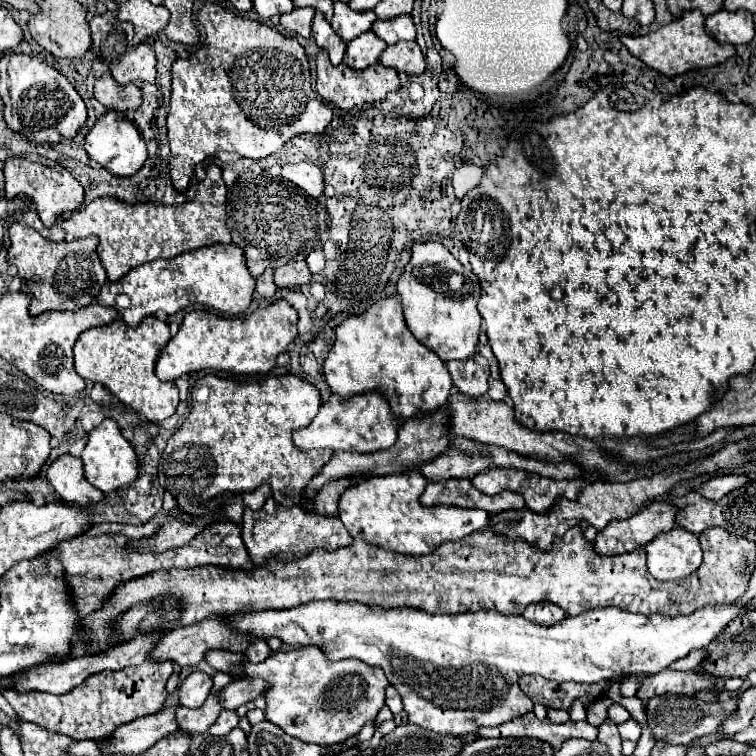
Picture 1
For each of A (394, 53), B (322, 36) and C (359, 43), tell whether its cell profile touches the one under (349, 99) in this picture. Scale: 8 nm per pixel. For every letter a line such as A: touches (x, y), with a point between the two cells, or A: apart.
A: touches (388, 66)
B: touches (330, 58)
C: touches (355, 67)

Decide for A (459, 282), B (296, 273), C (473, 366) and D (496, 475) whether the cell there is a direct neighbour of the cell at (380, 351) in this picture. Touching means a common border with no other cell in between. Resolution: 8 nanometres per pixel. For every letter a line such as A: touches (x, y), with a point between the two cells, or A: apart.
A: touches (414, 335)
B: apart
C: touches (450, 375)
D: apart

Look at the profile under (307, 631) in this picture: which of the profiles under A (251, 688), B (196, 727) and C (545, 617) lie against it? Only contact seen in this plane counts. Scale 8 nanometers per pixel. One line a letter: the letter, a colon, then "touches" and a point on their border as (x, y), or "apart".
A: apart
B: apart
C: touches (541, 623)

